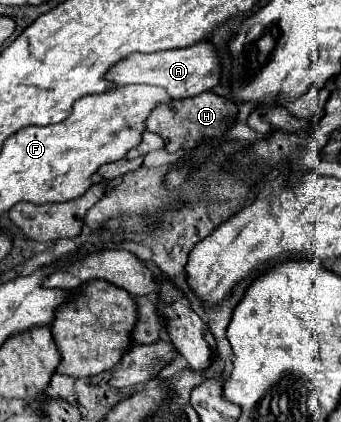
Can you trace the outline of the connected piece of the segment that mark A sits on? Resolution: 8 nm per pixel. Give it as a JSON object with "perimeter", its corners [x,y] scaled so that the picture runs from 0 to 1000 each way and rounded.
{"perimeter":[[[572,102],[543,116],[496,116],[466,126],[384,126],[337,159],[320,164],[308,178],[320,197],[343,201],[378,201],[378,197],[431,197],[431,201],[466,201],[478,206],[501,235],[543,235],[584,225],[595,216],[619,216],[642,197],[642,135],[613,102]]]}

